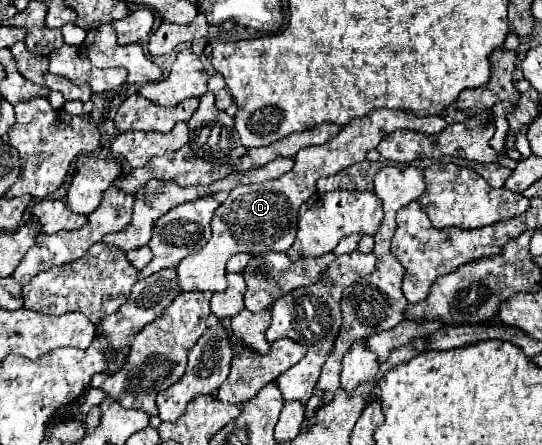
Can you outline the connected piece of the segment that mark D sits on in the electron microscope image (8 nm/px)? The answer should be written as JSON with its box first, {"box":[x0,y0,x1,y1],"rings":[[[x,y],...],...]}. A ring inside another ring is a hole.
{"box":[177,109,447,291],"rings":[[[377,109],[371,115],[357,117],[341,127],[341,131],[323,143],[321,147],[305,147],[295,155],[295,167],[273,181],[265,181],[259,185],[239,185],[235,187],[227,199],[219,205],[211,219],[213,235],[207,245],[197,253],[185,257],[177,265],[179,281],[183,291],[225,291],[225,265],[237,253],[265,253],[265,251],[287,251],[297,235],[297,215],[299,207],[317,191],[315,183],[321,177],[335,175],[337,171],[359,163],[365,159],[367,151],[375,149],[383,137],[387,137],[395,129],[413,129],[423,133],[441,133],[447,127],[445,117],[415,117],[405,111]]]}

